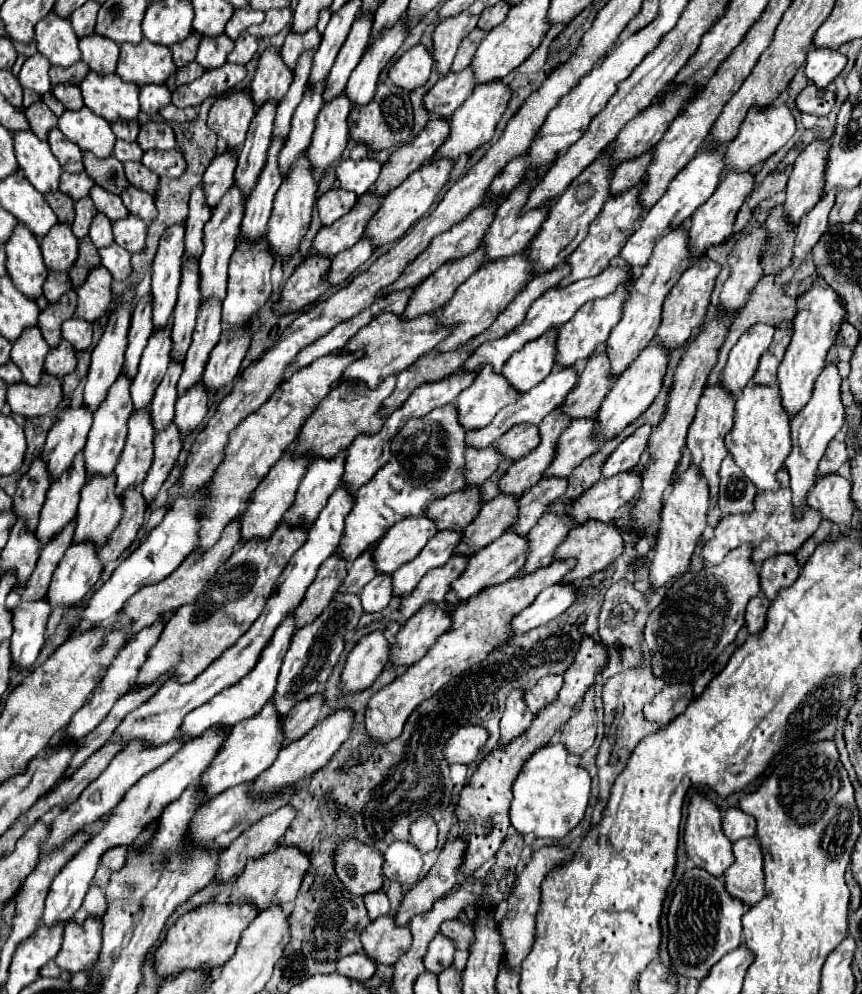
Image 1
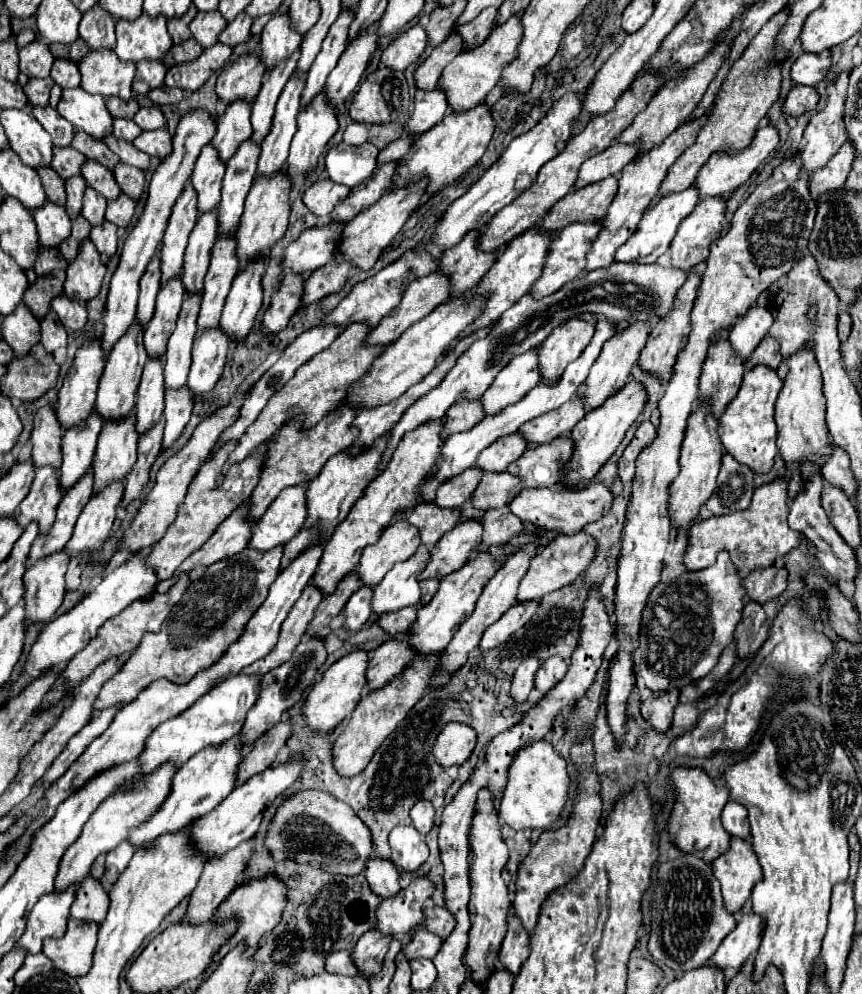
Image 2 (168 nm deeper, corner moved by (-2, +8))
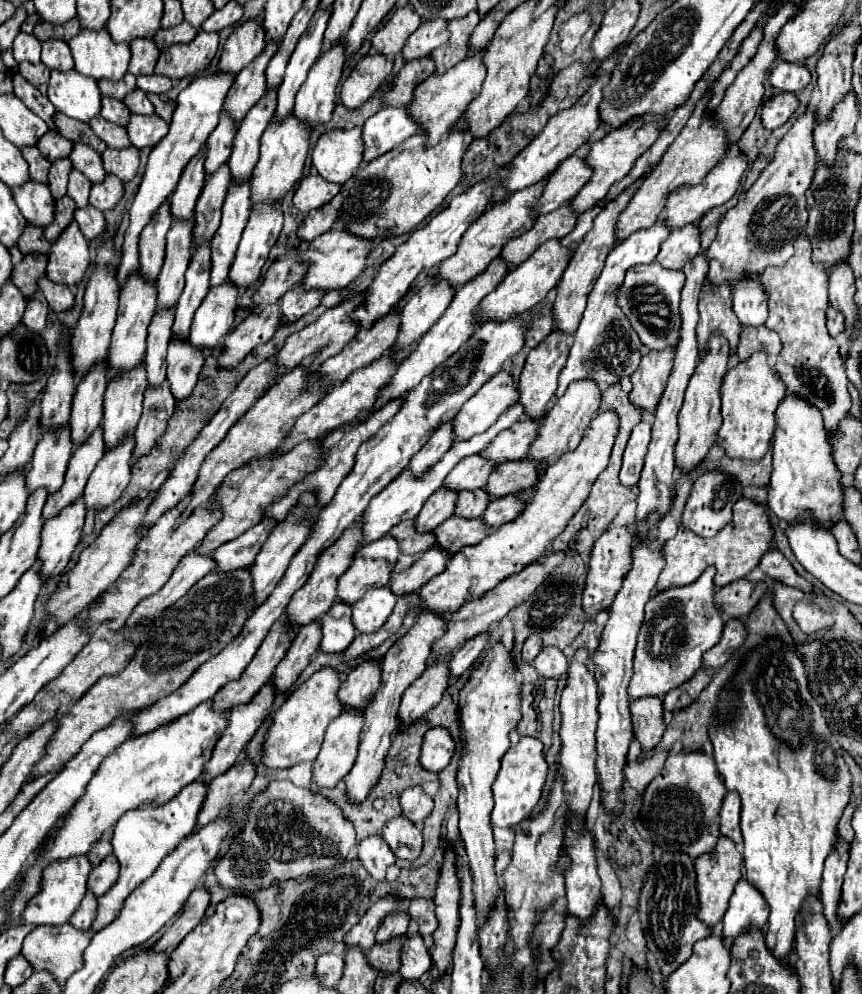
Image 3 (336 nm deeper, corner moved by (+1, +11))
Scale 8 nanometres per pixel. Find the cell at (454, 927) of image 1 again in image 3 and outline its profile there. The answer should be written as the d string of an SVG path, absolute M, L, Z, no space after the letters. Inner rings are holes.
M411 899L409 915L419 923L419 935L427 937L433 935L437 929L437 917L435 917L435 903L433 899Z

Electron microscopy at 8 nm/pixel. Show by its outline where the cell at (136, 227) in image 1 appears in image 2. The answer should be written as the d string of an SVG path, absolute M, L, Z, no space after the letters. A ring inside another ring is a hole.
M120 194L118 200L110 200L108 206L106 206L106 220L120 226L120 228L126 228L132 220L132 214L134 214L134 208L136 208L136 202L126 196L126 194Z

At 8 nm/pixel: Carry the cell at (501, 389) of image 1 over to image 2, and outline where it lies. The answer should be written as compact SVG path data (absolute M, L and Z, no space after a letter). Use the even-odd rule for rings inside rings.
M466 400L462 404L452 406L444 418L446 422L442 428L442 440L446 440L448 436L452 436L456 432L466 432L474 424L478 424L484 418L484 414L480 410L482 410L480 400L472 400L472 402Z

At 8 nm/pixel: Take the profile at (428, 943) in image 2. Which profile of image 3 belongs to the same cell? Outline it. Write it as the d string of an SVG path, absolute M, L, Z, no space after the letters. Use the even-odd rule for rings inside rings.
M397 937L395 941L389 941L385 945L375 945L367 951L367 959L373 967L379 971L397 971L401 965L401 945L405 937Z

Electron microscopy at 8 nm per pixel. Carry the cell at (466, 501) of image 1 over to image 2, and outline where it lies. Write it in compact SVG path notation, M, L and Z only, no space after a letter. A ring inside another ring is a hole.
M420 504L406 514L408 524L420 530L424 546L434 546L448 530L460 522L458 510L442 510L436 504Z

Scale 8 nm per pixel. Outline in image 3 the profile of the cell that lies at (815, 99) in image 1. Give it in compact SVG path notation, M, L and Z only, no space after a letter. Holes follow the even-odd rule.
M787 91L787 93L775 93L769 101L763 103L761 109L761 119L765 129L773 131L777 127L781 127L799 107L799 99L795 93Z

